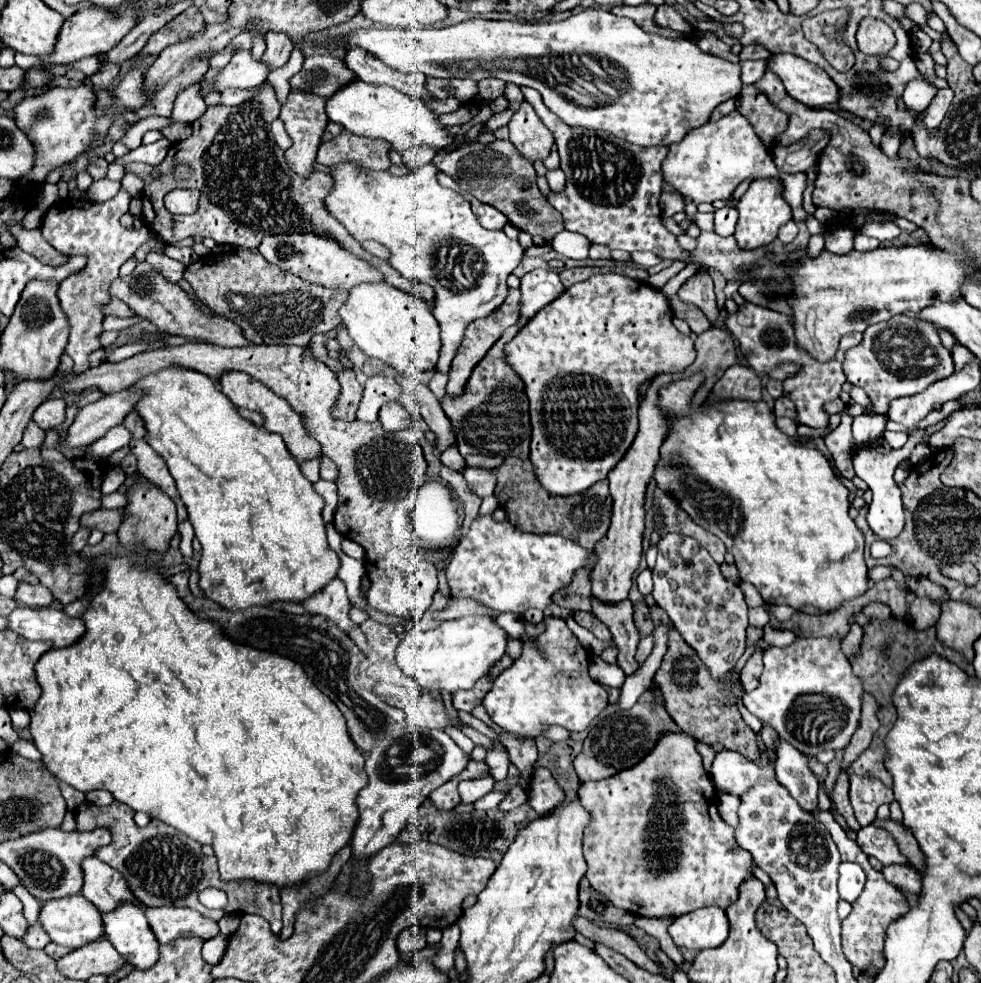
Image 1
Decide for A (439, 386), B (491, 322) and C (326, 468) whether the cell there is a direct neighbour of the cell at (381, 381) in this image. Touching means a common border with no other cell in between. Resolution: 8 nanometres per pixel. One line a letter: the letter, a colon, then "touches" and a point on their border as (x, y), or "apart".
A: apart
B: apart
C: apart

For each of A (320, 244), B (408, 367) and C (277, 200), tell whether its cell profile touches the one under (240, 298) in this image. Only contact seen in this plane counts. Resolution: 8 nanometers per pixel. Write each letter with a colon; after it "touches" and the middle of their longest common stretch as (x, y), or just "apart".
A: touches (298, 275)
B: touches (341, 306)
C: touches (244, 247)

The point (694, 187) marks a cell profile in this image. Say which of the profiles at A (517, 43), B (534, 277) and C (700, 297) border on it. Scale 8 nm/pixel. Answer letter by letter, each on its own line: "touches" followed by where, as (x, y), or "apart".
A: touches (690, 131)
B: apart
C: apart

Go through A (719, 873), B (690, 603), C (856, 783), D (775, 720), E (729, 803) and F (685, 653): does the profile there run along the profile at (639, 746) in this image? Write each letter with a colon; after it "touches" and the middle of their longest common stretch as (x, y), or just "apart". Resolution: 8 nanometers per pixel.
A: touches (636, 763)
B: apart
C: apart
D: apart
E: apart
F: touches (666, 708)

